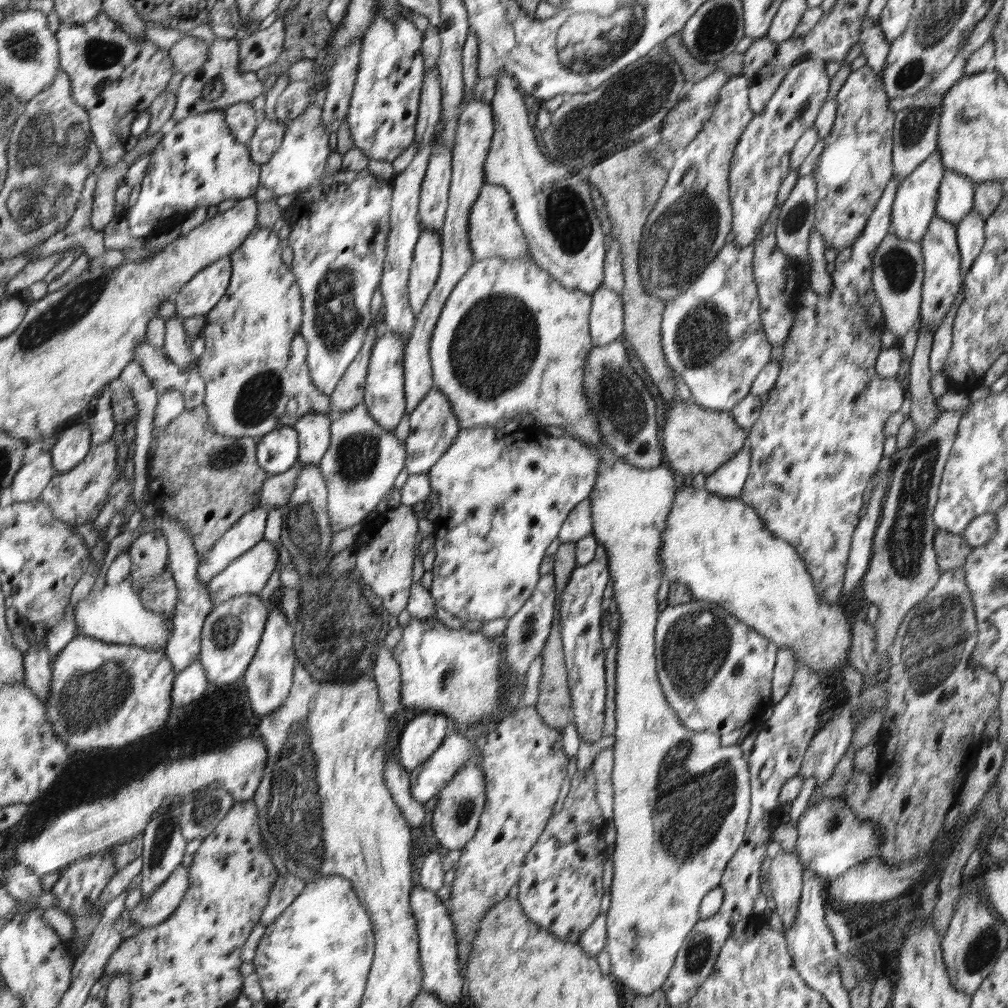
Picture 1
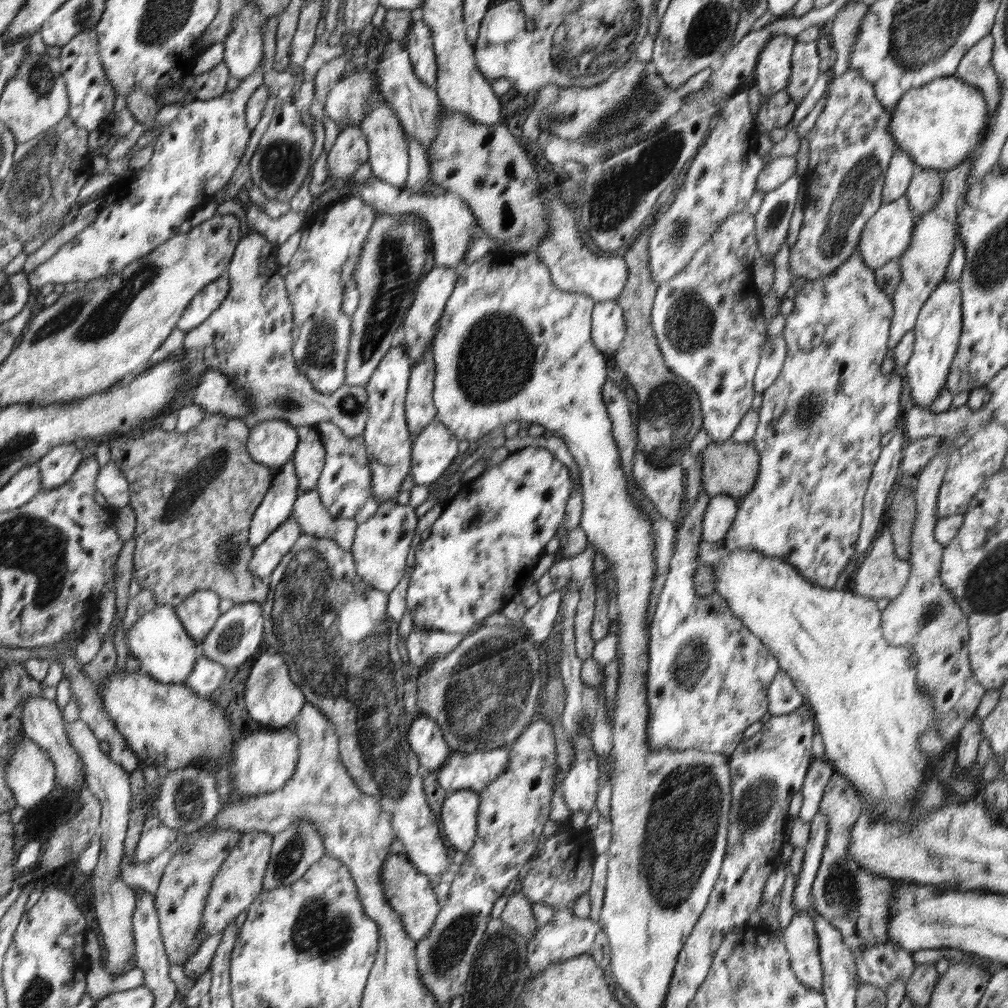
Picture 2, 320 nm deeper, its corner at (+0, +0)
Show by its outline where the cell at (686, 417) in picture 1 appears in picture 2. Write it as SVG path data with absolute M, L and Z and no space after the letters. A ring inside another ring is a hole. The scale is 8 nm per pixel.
M711 442L706 449L698 453L703 458L701 482L710 497L717 494L729 494L739 503L755 485L760 470L760 455L751 442Z

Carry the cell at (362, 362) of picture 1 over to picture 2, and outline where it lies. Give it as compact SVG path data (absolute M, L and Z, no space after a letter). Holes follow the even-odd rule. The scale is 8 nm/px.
M379 214L364 244L362 260L354 272L360 298L352 314L352 334L346 360L346 384L350 386L366 386L379 362L390 352L392 336L405 321L404 308L408 312L412 300L415 300L414 292L418 289L427 257L428 231L421 222L394 222L394 216Z

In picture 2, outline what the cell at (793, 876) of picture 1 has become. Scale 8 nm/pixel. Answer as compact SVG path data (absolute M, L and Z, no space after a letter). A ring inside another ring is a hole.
M796 910L783 931L792 972L804 986L822 990L823 970L819 955L819 940L812 917L804 910Z

